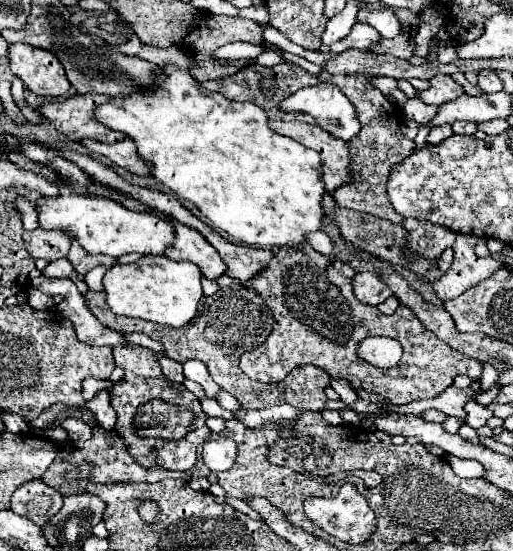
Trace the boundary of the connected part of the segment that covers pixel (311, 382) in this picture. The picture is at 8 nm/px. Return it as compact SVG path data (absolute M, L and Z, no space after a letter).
M231 285L219 289L213 297L205 297L201 301L201 309L197 315L179 329L173 327L161 327L157 323L143 319L129 319L121 315L113 315L109 307L105 307L105 295L101 291L89 289L85 295L85 305L89 311L109 329L117 333L145 333L151 339L163 343L167 349L167 357L175 359L177 363L185 363L187 359L199 359L207 365L211 379L225 391L229 391L243 407L247 409L265 409L271 405L285 405L289 403L295 409L301 411L323 411L327 397L325 397L325 387L329 387L329 375L315 365L301 365L295 367L285 381L275 383L275 385L263 385L257 381L251 381L239 366L241 355L263 343L263 337L269 336L273 329L273 315L263 297L253 289L245 285Z

